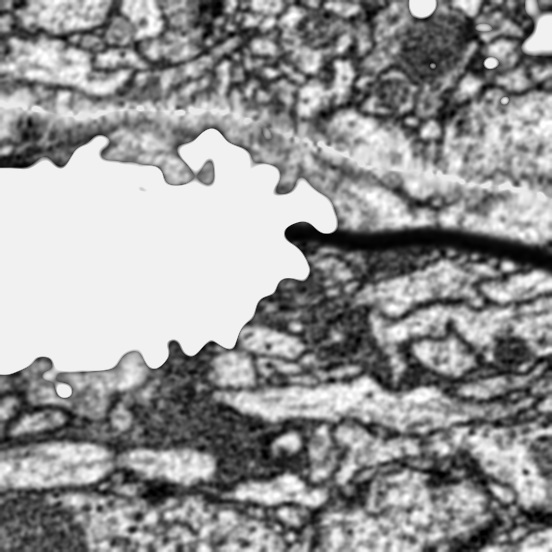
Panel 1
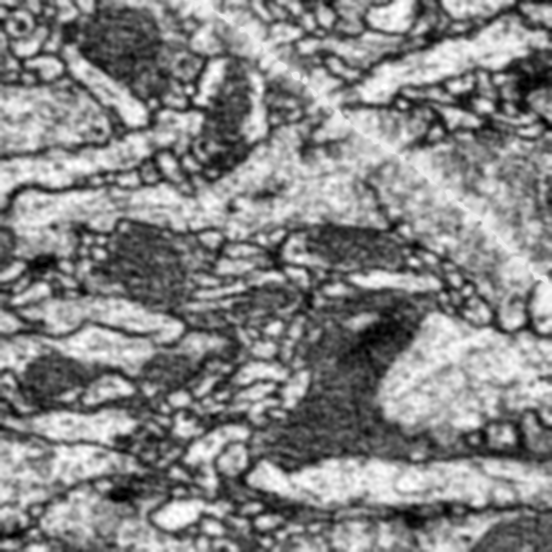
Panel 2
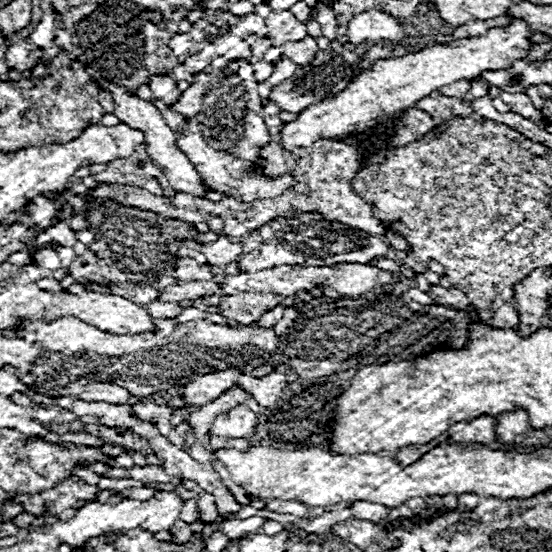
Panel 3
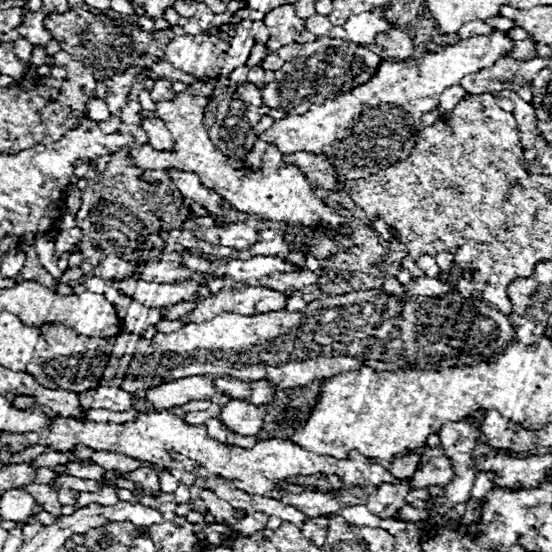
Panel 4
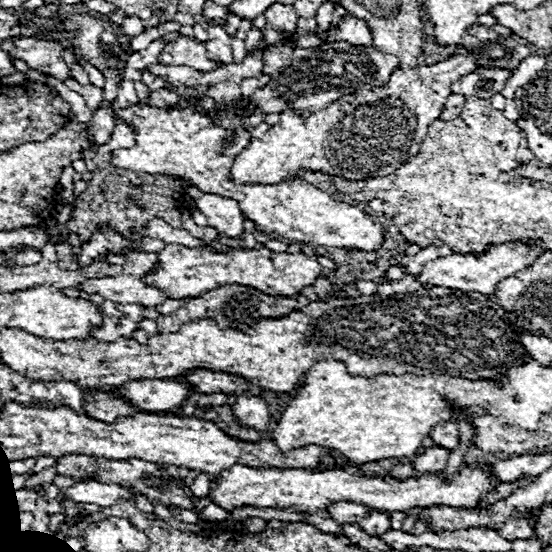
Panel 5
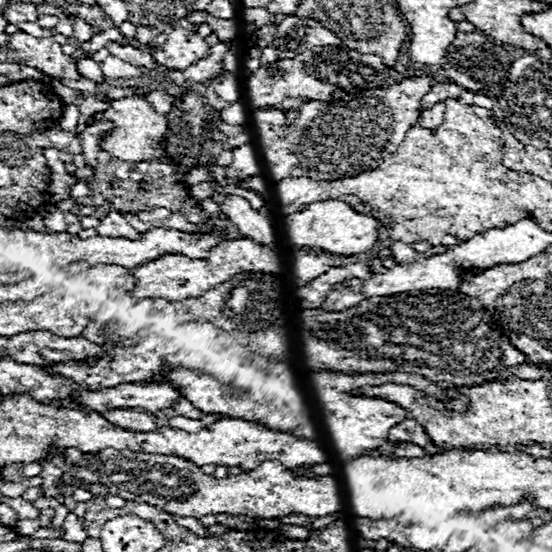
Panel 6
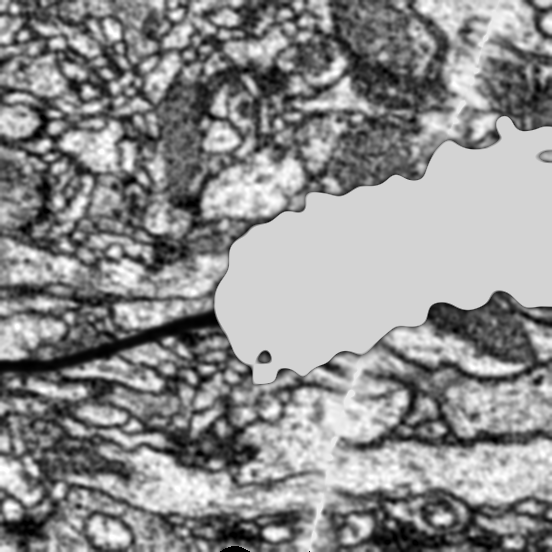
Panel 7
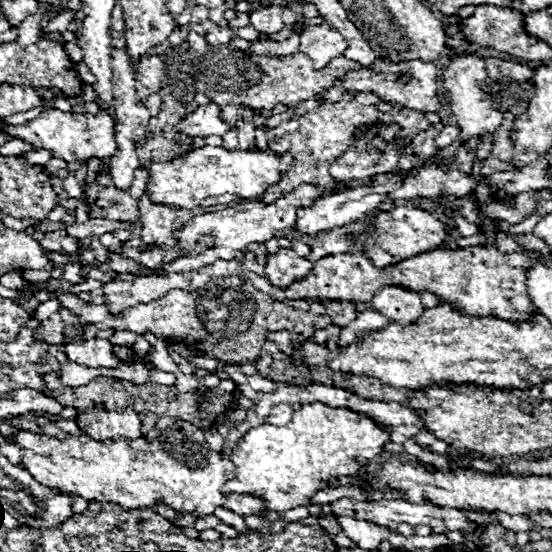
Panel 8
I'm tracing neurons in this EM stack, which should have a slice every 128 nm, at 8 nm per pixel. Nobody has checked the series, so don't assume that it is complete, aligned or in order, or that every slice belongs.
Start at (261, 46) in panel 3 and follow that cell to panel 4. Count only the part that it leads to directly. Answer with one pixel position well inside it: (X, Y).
(260, 34)

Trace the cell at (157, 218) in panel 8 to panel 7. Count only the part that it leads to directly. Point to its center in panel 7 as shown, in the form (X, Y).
(176, 171)

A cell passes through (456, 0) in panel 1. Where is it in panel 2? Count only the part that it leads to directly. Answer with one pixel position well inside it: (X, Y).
(87, 4)

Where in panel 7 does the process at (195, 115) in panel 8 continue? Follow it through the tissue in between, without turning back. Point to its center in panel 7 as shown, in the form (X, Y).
(222, 138)

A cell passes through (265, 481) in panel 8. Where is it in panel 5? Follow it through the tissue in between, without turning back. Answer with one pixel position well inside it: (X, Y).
(374, 418)

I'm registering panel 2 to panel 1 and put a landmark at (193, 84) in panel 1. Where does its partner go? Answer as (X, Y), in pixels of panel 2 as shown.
(357, 69)

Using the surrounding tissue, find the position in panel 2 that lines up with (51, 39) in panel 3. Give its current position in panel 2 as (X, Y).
(57, 43)

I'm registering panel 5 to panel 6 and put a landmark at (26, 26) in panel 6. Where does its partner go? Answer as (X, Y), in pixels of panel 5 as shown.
(24, 32)

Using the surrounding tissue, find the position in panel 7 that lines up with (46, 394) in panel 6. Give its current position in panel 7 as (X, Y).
(19, 381)

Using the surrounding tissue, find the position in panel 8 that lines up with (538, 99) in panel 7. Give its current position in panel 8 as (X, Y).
(533, 95)

